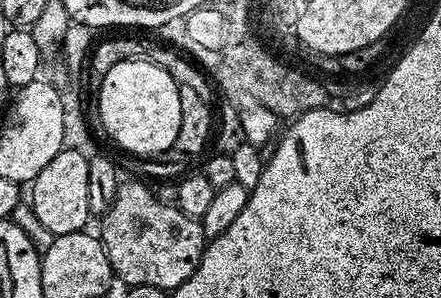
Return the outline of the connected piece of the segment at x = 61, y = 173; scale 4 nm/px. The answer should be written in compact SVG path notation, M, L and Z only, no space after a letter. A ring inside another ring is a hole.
M61 148L58 154L54 154L54 158L50 158L50 163L36 175L36 179L31 181L31 188L32 212L36 215L37 222L46 231L52 232L53 237L79 232L87 225L84 224L90 220L87 155Z

